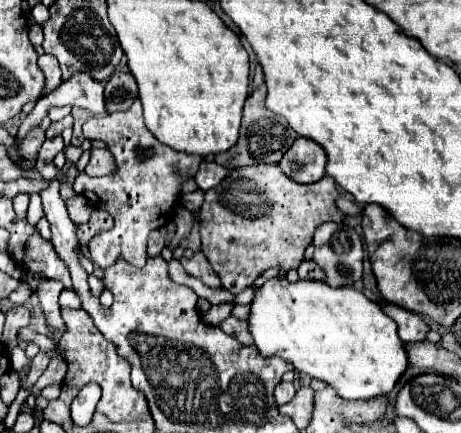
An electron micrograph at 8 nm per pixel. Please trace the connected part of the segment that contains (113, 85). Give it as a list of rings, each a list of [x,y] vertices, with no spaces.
[[[114,72],[106,82],[106,108],[108,112],[128,110],[132,102],[138,98],[136,80],[130,72]]]

